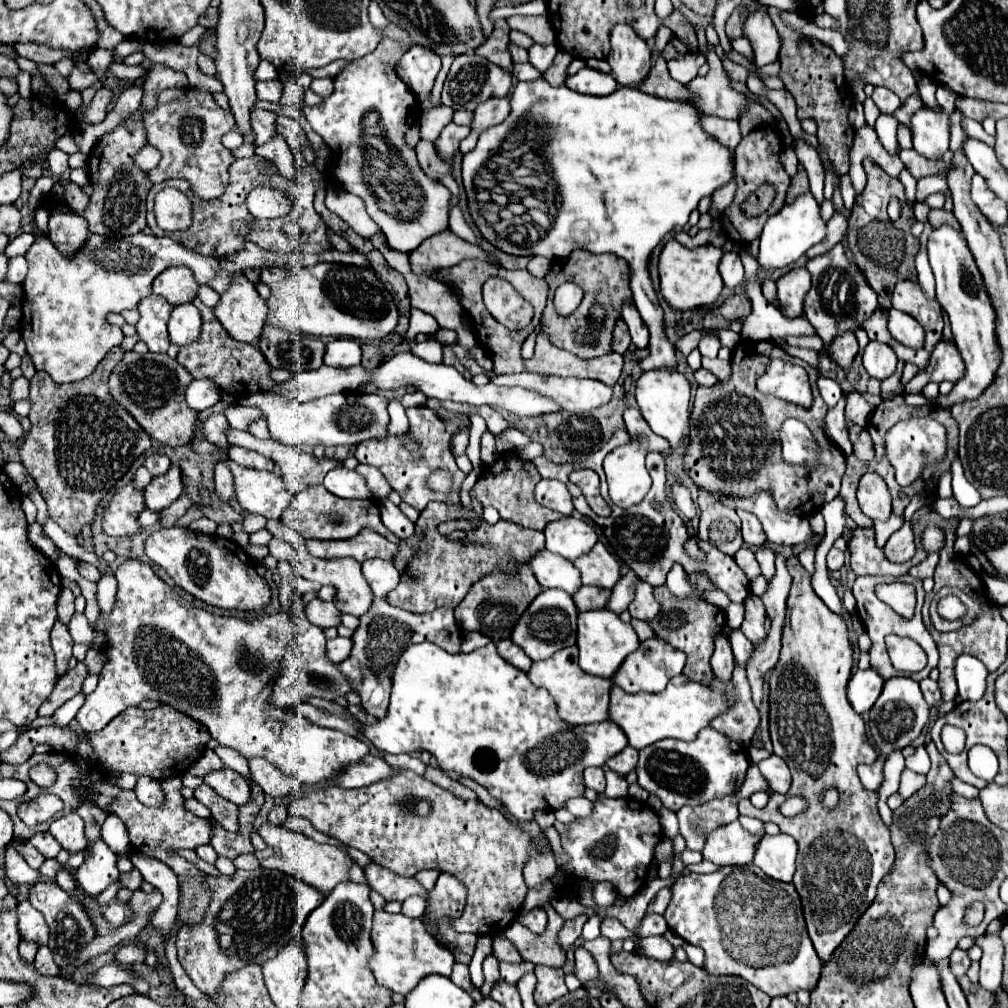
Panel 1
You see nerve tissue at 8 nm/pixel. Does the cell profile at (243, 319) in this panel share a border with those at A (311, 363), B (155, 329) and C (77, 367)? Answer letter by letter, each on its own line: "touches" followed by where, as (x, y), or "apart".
A: touches (261, 334)
B: apart
C: touches (229, 284)

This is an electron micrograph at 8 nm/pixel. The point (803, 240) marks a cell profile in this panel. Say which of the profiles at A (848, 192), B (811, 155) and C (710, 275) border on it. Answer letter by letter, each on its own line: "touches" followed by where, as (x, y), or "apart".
A: apart
B: touches (814, 196)
C: apart

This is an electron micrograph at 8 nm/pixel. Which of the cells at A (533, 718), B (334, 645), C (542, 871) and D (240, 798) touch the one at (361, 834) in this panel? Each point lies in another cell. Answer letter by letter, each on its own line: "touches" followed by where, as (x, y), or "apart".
A: touches (503, 812)
B: apart
C: touches (527, 862)
D: apart

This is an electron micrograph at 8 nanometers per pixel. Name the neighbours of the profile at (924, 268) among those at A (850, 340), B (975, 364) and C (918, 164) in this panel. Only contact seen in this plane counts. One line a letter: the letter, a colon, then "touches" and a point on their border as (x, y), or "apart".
A: apart
B: touches (932, 274)
C: apart

